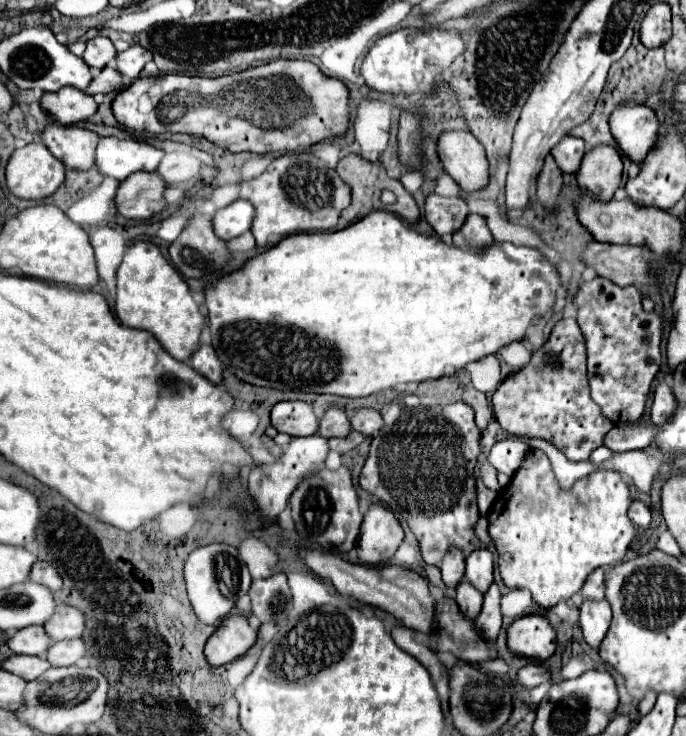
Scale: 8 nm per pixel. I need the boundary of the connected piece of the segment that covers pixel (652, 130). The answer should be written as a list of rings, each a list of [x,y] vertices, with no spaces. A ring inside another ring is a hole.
[[[622,102],[610,116],[610,132],[622,152],[634,162],[642,162],[658,140],[660,124],[646,104]]]

